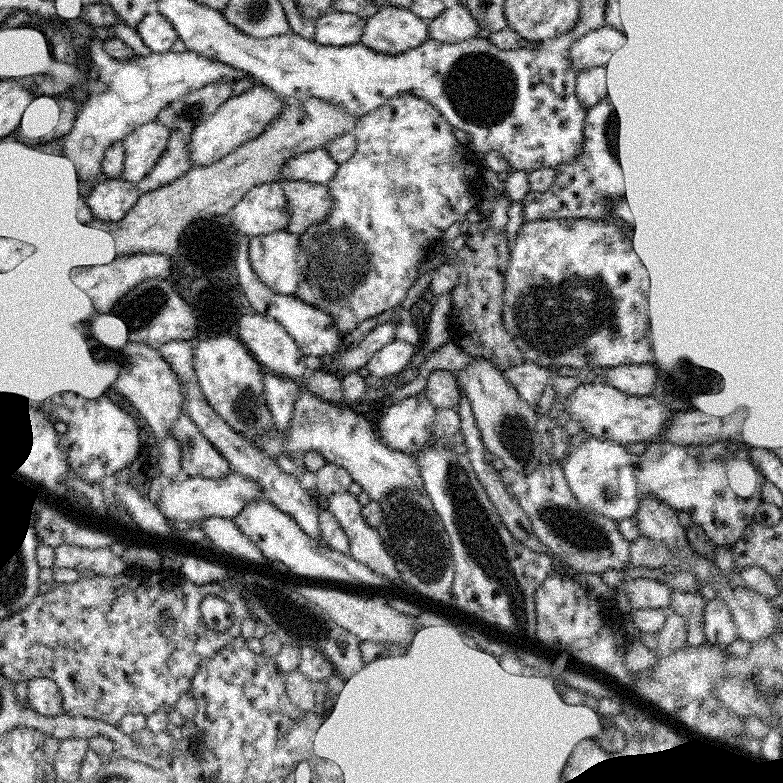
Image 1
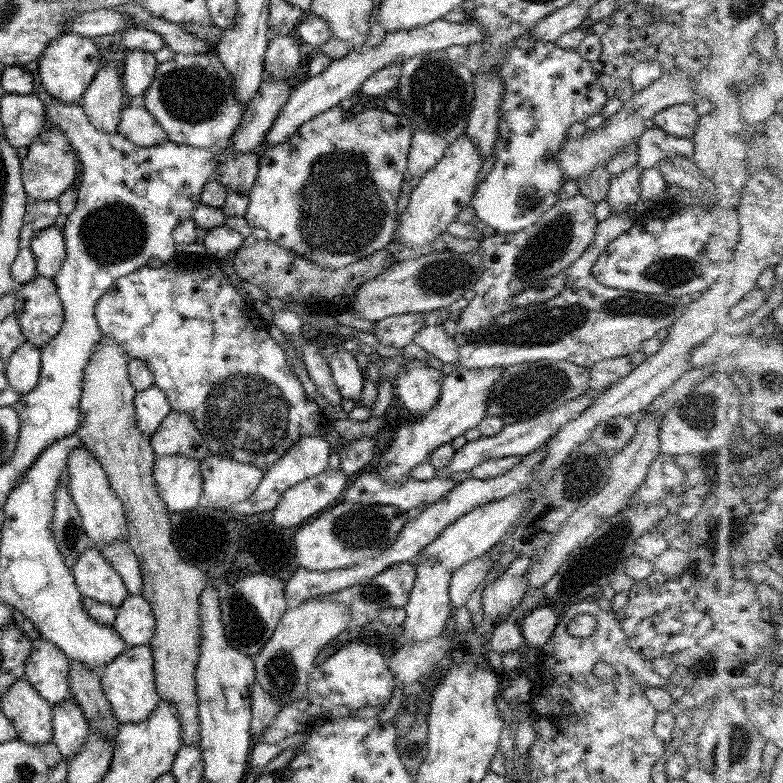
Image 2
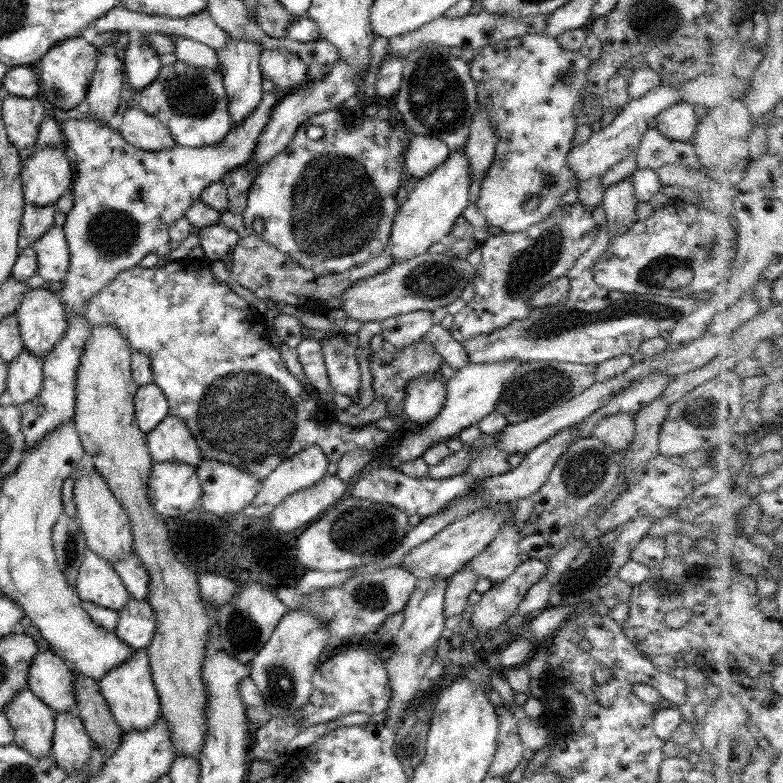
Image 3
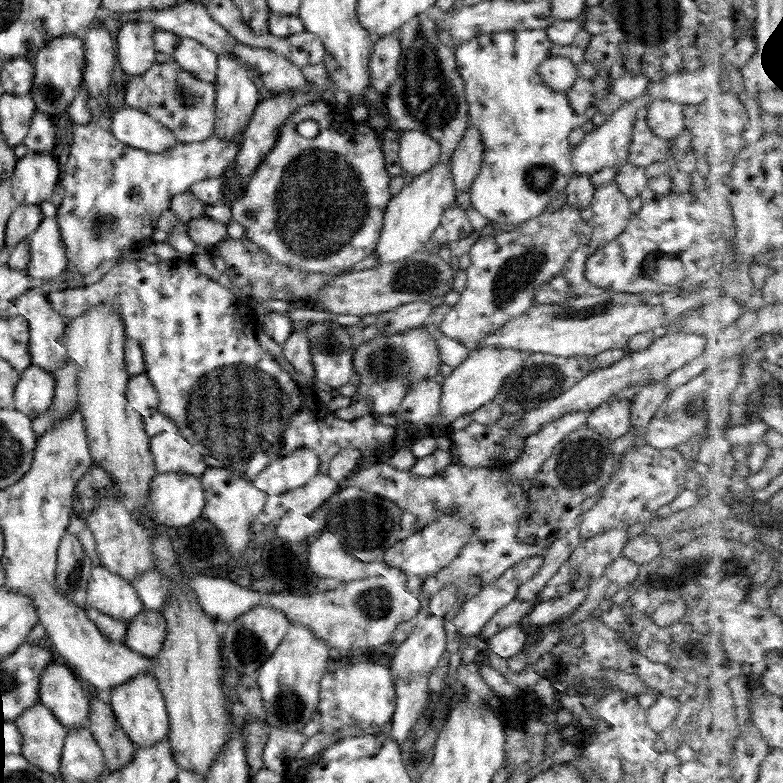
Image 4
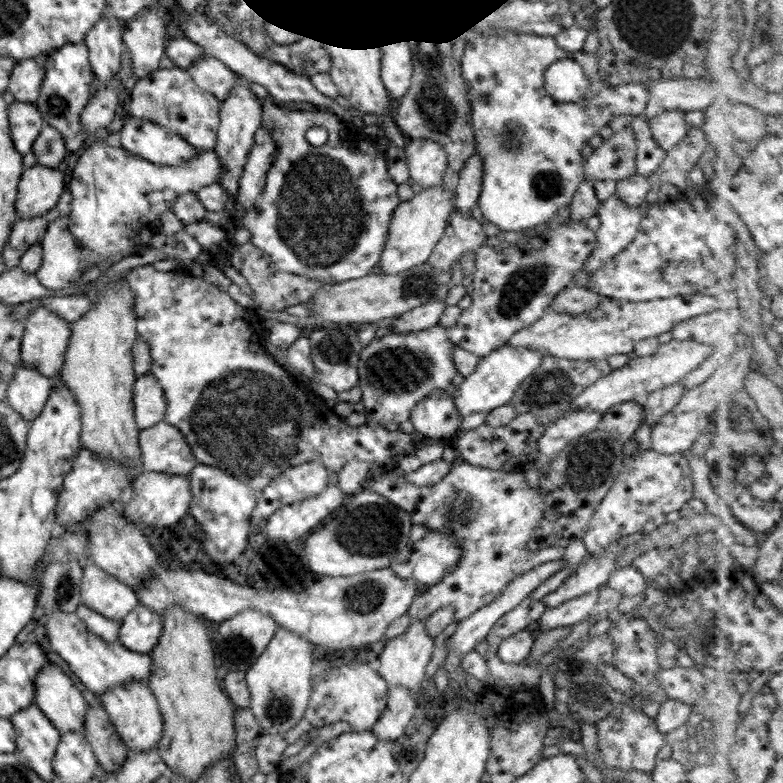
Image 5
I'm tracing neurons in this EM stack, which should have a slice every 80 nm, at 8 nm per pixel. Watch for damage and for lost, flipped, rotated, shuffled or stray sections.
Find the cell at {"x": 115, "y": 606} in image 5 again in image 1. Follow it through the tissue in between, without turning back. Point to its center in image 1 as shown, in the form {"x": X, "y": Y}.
{"x": 143, "y": 148}

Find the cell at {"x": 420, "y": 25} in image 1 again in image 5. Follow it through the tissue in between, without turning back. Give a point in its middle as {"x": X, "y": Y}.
{"x": 45, "y": 337}

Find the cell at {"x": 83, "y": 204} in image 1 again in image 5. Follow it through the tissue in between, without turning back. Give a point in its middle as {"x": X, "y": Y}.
{"x": 133, "y": 712}

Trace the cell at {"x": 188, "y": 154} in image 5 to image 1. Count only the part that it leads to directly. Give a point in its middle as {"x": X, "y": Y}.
{"x": 591, "y": 85}

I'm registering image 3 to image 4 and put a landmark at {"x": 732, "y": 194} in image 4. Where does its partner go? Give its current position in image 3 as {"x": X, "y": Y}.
{"x": 740, "y": 200}

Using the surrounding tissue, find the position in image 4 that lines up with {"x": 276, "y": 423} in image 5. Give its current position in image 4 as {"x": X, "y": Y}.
{"x": 268, "y": 417}

